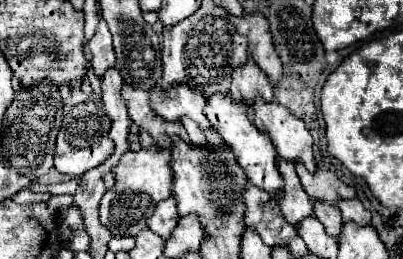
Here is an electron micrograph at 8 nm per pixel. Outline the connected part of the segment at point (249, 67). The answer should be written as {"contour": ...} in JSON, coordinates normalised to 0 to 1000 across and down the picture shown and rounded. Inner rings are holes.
{"contour":[[[625,220],[610,228],[605,251],[586,259],[576,282],[571,359],[586,390],[630,398],[635,367],[650,367],[660,390],[675,390],[675,328],[665,290],[630,243]]]}

